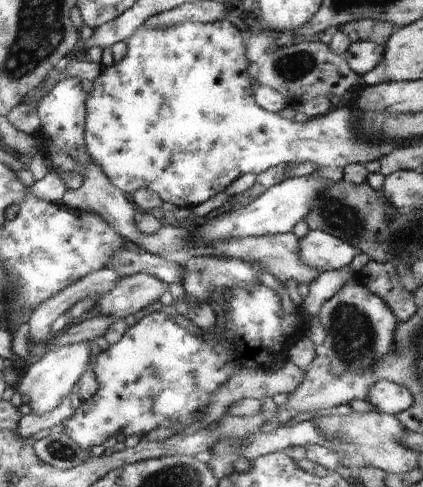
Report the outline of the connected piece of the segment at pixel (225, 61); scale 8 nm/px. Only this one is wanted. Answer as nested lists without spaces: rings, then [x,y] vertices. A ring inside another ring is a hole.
[[[218,20],[218,22],[196,23],[180,22],[166,28],[144,28],[140,26],[132,36],[128,36],[125,41],[127,51],[120,62],[115,62],[111,66],[104,66],[99,76],[93,81],[93,90],[86,98],[86,117],[85,117],[85,146],[88,156],[92,163],[102,172],[106,178],[114,184],[124,195],[134,193],[140,188],[148,188],[154,192],[160,199],[166,203],[170,202],[177,206],[178,213],[185,213],[192,208],[207,202],[220,192],[225,192],[230,184],[239,177],[253,173],[259,175],[268,171],[268,168],[293,165],[310,162],[319,167],[345,168],[348,164],[359,163],[366,164],[373,160],[379,160],[392,150],[395,150],[393,144],[386,144],[384,140],[378,140],[376,137],[369,137],[360,130],[360,116],[354,114],[352,109],[342,107],[332,111],[324,116],[312,118],[307,122],[294,122],[286,120],[278,113],[272,113],[264,110],[256,104],[254,92],[256,90],[256,81],[250,77],[247,70],[250,62],[246,58],[246,40],[245,34],[232,25],[228,20]]]

